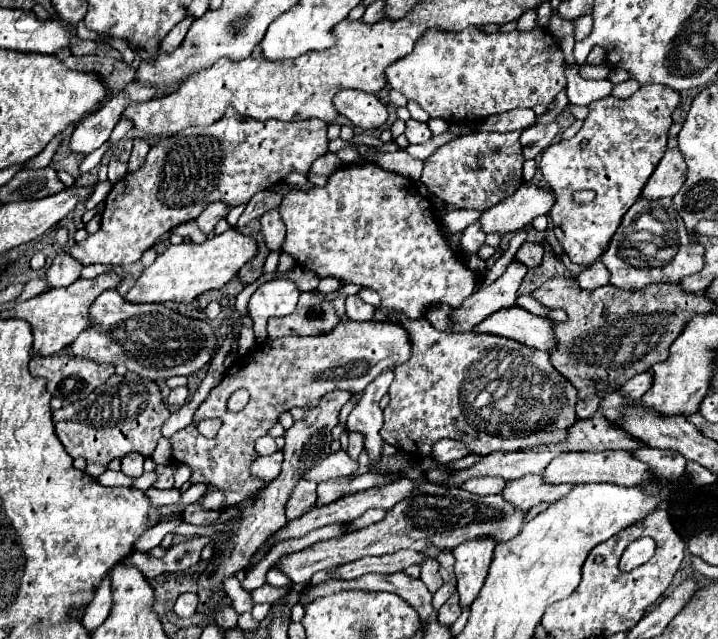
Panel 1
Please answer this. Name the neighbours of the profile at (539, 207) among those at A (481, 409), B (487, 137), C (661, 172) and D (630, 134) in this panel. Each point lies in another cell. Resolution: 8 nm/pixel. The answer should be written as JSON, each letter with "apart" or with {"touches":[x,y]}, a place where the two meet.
{"A":"apart","B":{"touches":[503,198]},"C":"apart","D":{"touches":[555,199]}}

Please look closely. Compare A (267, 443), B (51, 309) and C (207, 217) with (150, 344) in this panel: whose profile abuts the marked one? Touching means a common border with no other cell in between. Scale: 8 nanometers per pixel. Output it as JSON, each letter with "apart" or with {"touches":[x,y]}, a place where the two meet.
{"A":"apart","B":{"touches":[90,316]},"C":"apart"}

